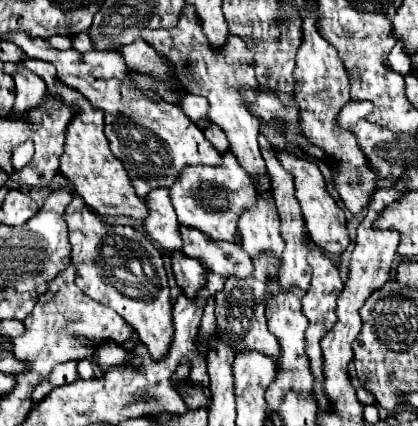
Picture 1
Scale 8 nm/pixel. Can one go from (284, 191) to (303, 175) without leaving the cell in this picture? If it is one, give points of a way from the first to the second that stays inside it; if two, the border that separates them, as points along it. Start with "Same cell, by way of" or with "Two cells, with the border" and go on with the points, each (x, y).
Two cells, with the border (275, 149), (275, 155), (280, 164), (282, 164), (286, 172), (293, 176), (295, 195), (302, 208), (305, 227), (309, 237)

